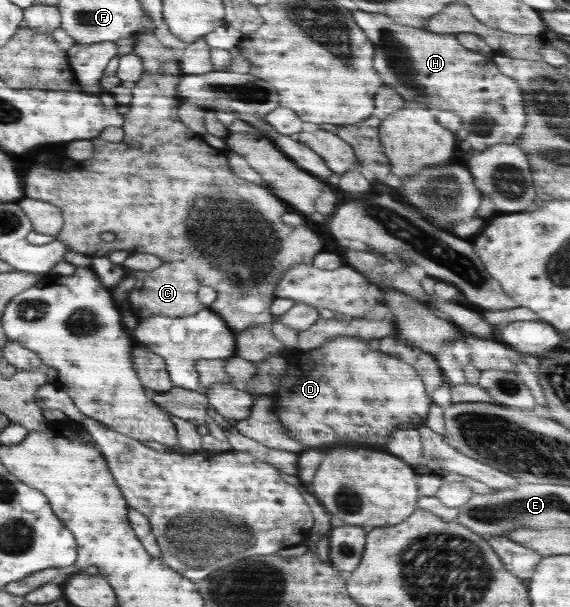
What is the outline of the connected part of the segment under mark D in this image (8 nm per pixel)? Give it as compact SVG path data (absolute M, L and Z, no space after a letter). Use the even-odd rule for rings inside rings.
M338 337L324 347L306 351L308 365L302 361L302 355L294 355L288 363L288 369L282 379L282 387L276 391L278 411L282 425L294 435L304 449L320 449L334 445L384 445L390 439L390 433L396 431L398 423L425 422L428 410L432 405L431 396L426 393L424 383L416 371L402 363L400 359L388 357L380 351L368 349L366 343L354 337Z

